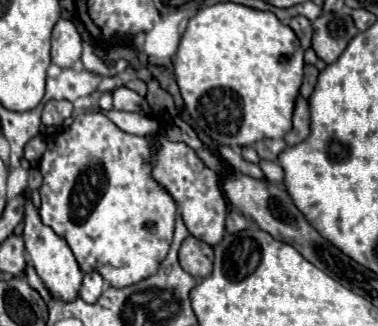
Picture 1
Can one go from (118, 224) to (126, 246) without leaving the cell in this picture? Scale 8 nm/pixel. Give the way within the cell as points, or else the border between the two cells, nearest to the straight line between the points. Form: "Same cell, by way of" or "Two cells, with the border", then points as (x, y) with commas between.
Same cell, by way of (128, 246)

